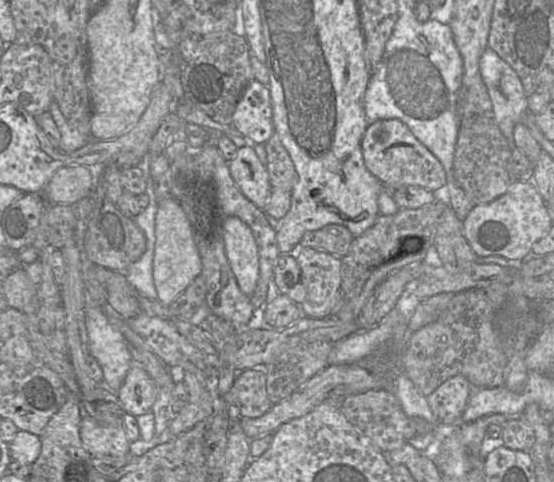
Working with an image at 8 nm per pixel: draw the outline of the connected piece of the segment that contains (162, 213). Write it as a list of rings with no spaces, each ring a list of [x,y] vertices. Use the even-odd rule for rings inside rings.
[[[174,198],[158,202],[155,216],[155,249],[153,279],[158,301],[169,306],[201,274],[201,260],[190,222]]]

